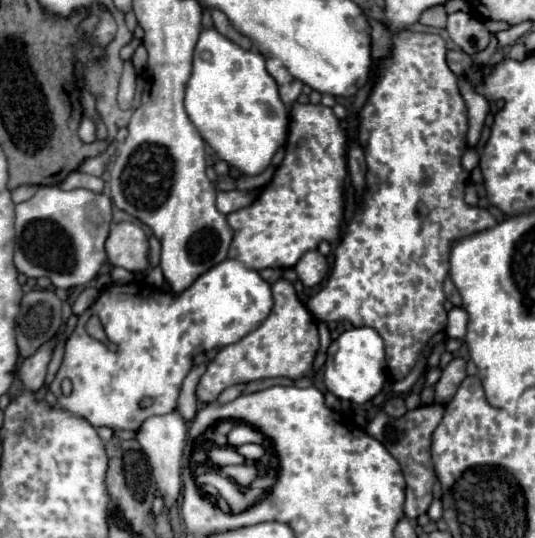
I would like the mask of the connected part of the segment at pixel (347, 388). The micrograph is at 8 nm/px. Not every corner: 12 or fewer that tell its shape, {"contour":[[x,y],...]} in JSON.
{"contour":[[373,328],[331,342],[325,386],[351,404],[377,396],[387,378]]}

